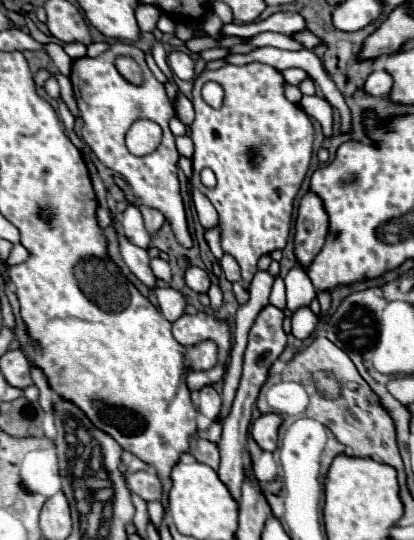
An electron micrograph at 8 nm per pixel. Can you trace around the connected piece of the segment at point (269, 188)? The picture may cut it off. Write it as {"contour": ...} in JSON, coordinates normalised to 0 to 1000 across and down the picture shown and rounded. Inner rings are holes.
{"contour":[[[606,115],[587,122],[543,119],[519,133],[495,133],[476,141],[461,185],[471,193],[471,222],[461,230],[461,256],[471,263],[461,337],[519,381],[529,396],[534,456],[548,470],[568,474],[568,481],[577,485],[592,519],[587,526],[597,533],[601,519],[621,504],[621,481],[659,463],[684,463],[693,452],[708,407],[708,374],[751,300],[756,230],[717,193],[688,181],[688,144],[679,141],[679,133],[630,115]],[[505,148],[534,156],[543,167],[543,185],[529,204],[510,200],[486,178],[486,163]],[[490,311],[510,311],[524,326],[524,344],[514,352],[486,341],[481,322]]]}

